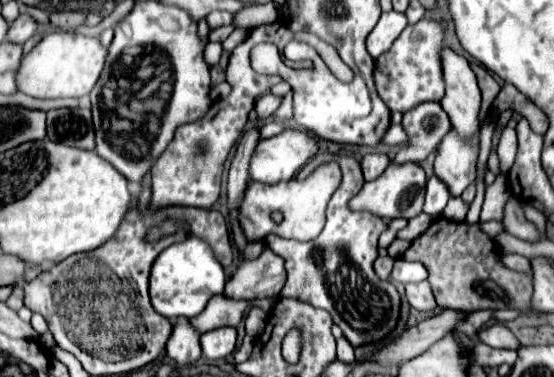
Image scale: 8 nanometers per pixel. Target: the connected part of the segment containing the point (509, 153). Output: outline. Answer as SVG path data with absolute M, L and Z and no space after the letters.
M508 126L508 133L506 130L506 140L499 142L499 168L501 174L507 174L511 170L515 162L515 157L518 150L518 140L516 130Z

